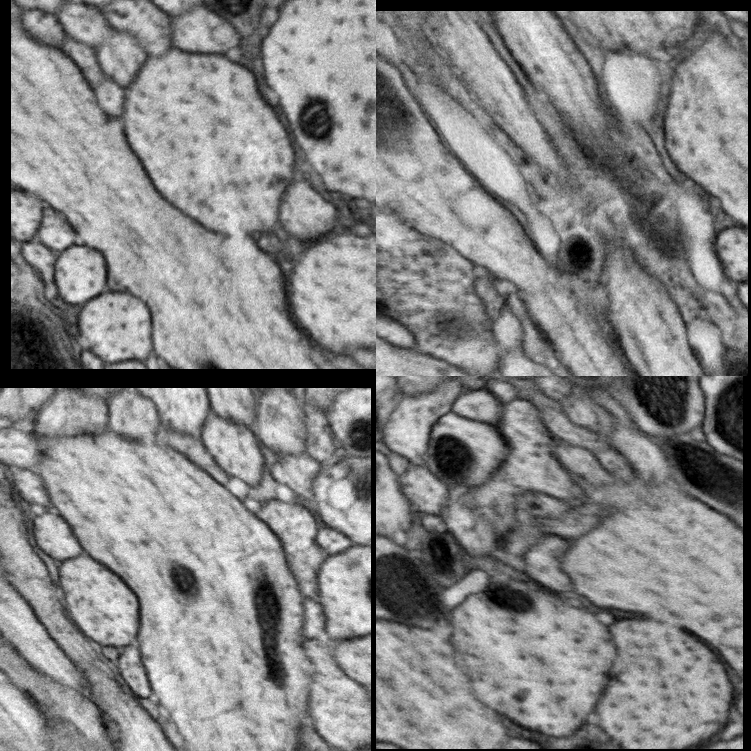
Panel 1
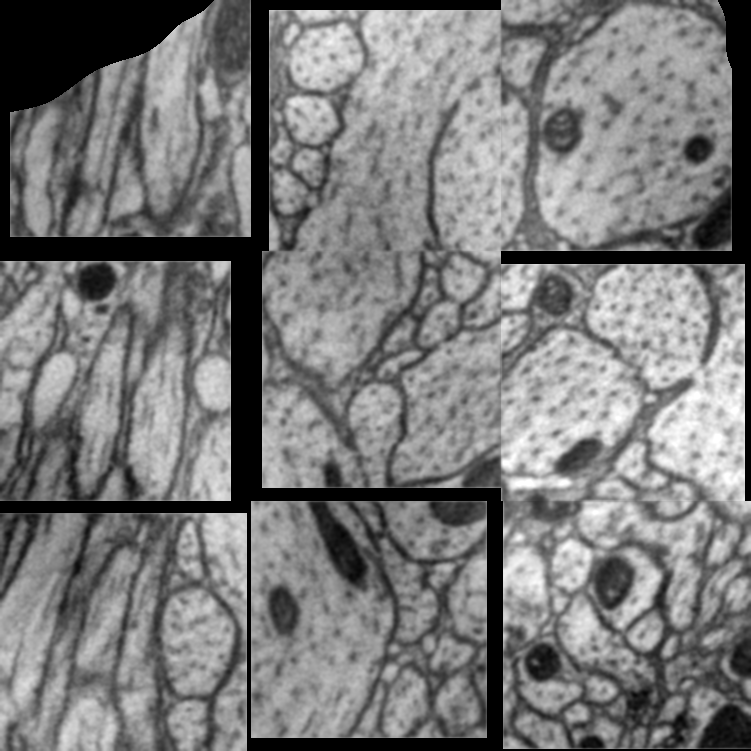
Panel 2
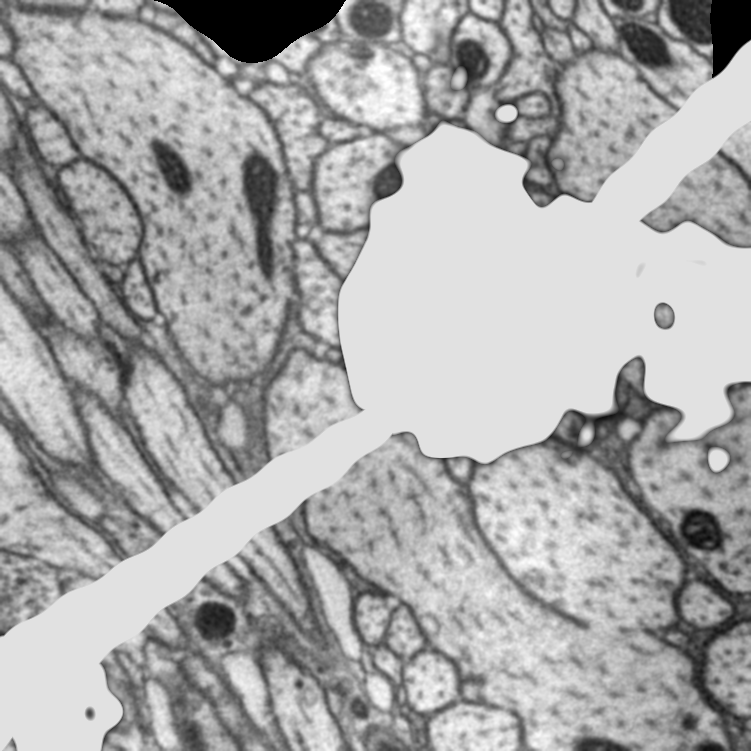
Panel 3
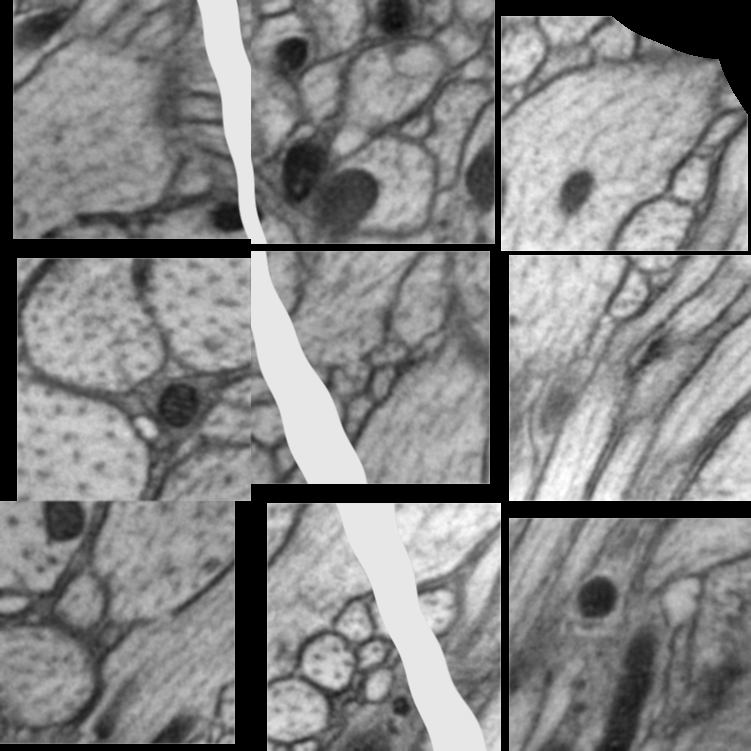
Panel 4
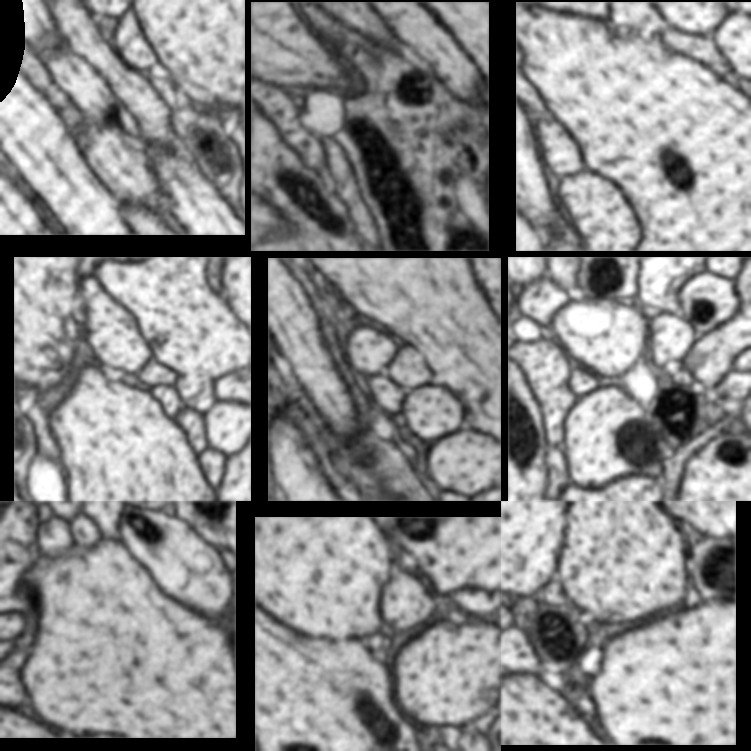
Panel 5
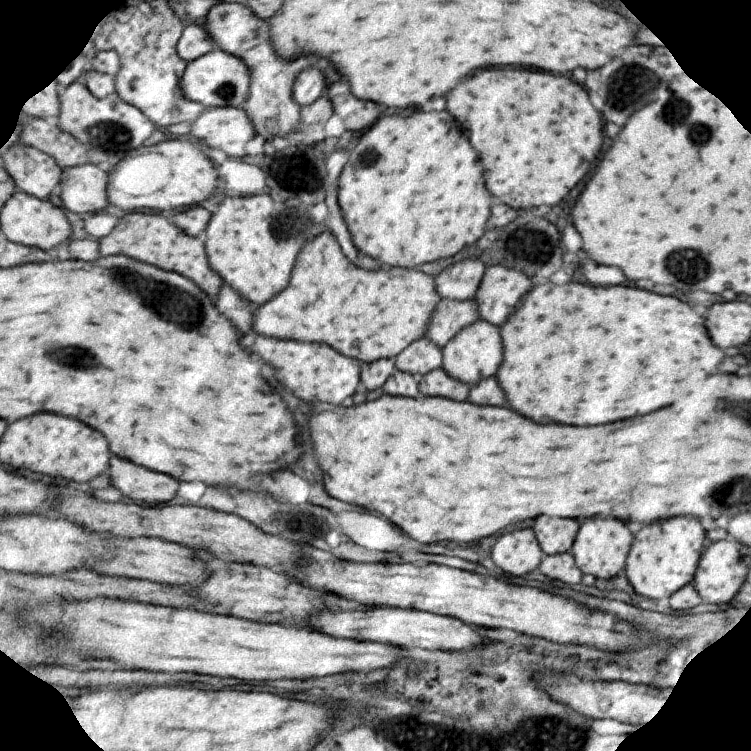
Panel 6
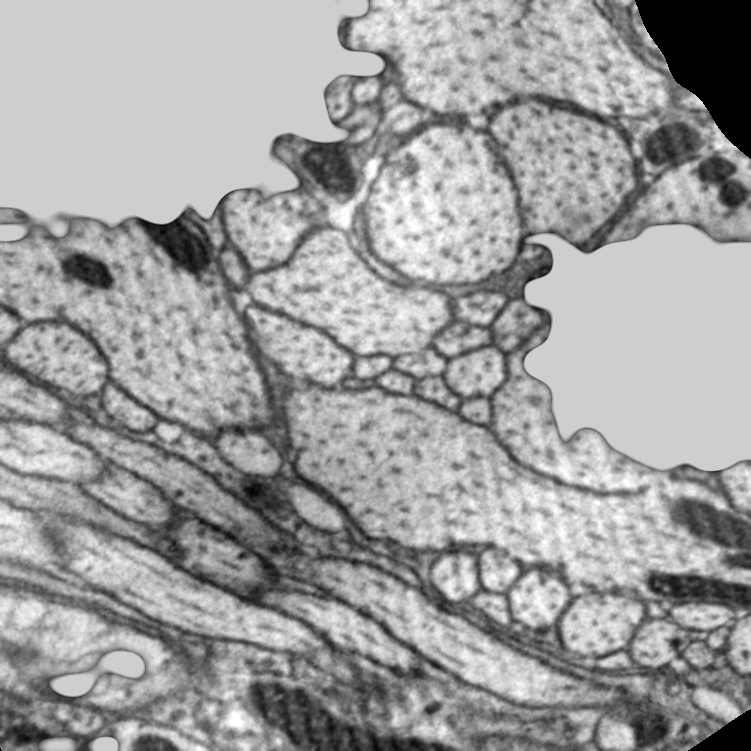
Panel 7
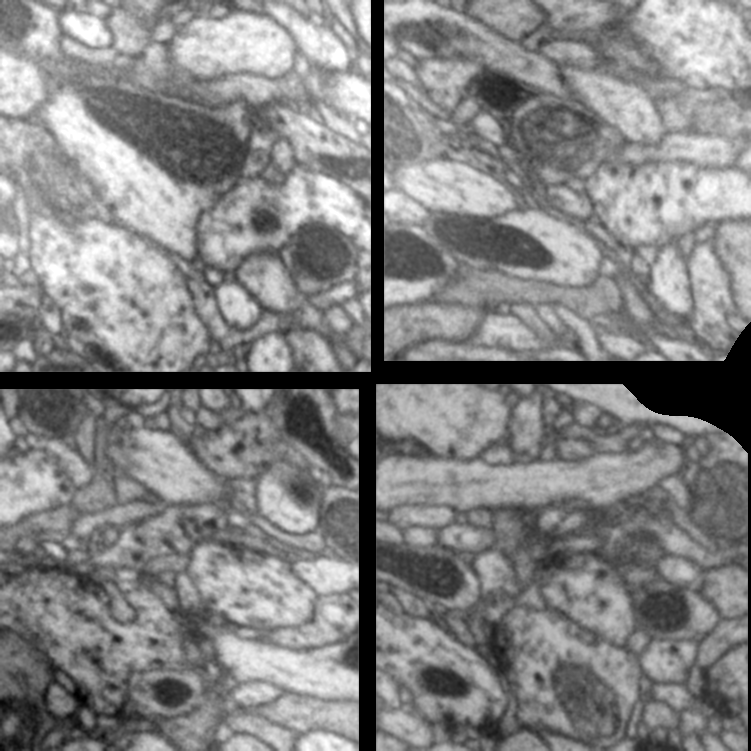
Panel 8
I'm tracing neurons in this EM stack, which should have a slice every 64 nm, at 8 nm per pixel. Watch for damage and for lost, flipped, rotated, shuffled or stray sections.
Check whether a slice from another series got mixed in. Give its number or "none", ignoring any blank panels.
8

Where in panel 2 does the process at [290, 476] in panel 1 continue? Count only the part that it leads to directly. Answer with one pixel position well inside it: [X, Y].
[454, 652]

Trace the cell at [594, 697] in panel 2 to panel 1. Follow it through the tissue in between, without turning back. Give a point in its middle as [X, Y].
[419, 379]

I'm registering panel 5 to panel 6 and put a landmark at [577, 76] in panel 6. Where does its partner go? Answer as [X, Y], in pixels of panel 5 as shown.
[680, 523]

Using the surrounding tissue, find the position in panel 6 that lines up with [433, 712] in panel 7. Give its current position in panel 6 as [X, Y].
[533, 681]

